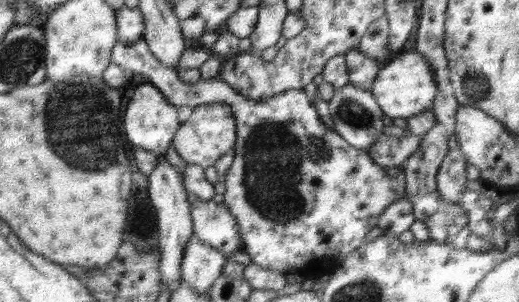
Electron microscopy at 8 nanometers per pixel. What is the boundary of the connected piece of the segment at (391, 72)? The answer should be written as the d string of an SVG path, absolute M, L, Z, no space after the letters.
M401 51L381 67L369 91L385 115L392 119L407 120L432 109L437 94L437 81L431 63L419 51Z

